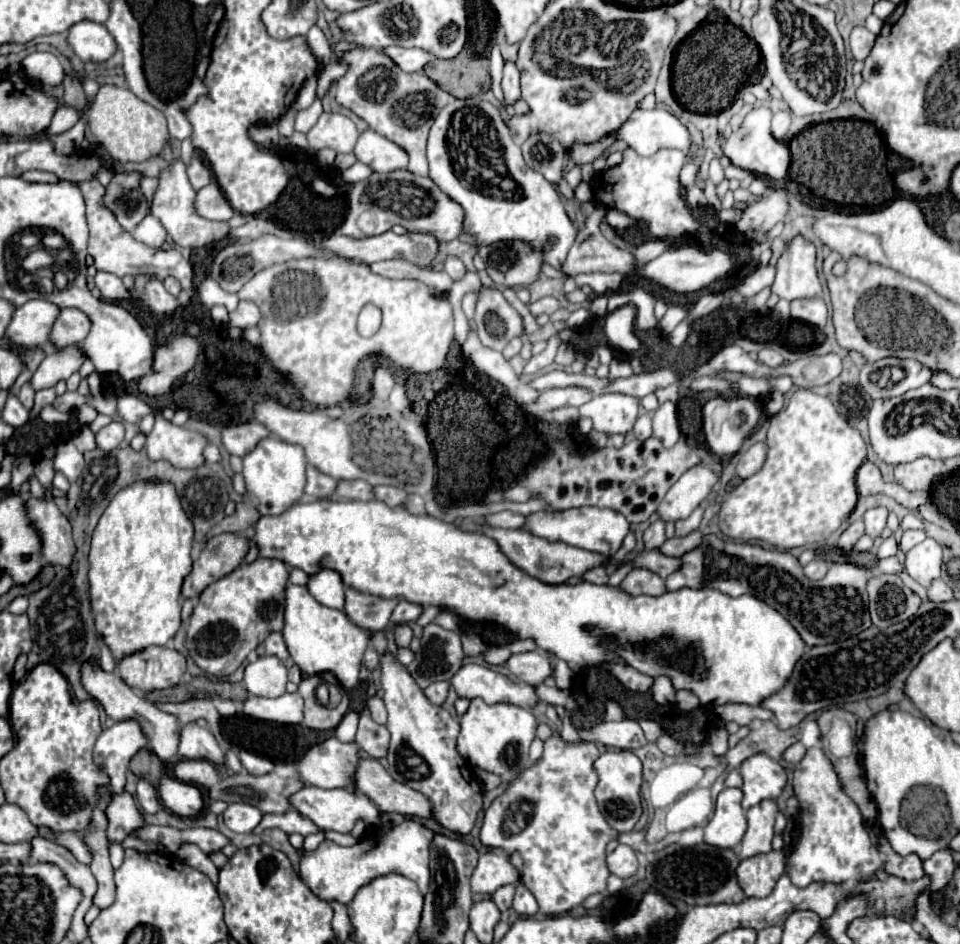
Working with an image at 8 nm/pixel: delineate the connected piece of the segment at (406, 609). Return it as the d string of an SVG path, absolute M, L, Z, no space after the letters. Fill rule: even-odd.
M400 601L392 613L392 623L394 625L402 625L402 623L410 623L410 621L416 621L418 615L422 613L422 607L420 605L414 605L414 603L408 603L408 601Z

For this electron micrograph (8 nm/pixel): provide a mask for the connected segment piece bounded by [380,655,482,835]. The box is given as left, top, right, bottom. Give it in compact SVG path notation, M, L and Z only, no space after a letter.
M382 655L382 689L388 709L388 731L392 735L388 751L388 773L398 783L426 795L434 803L434 815L442 827L468 835L482 809L482 787L470 765L456 751L456 737L460 733L458 721L444 709L432 705L424 691L414 683L404 665L392 655Z

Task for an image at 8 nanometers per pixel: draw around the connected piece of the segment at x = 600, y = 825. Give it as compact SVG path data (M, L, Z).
M554 733L544 743L544 757L522 775L512 775L512 785L486 809L480 829L482 845L502 847L508 855L516 851L522 855L520 879L536 897L542 915L562 915L582 905L588 895L606 891L606 879L610 875L606 867L606 845L610 839L618 837L618 833L606 823L594 799L598 775L592 769L592 763L598 755L600 753L592 743L582 741L580 745L570 745Z

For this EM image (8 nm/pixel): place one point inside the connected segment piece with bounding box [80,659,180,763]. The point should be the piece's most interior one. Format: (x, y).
(121, 702)

